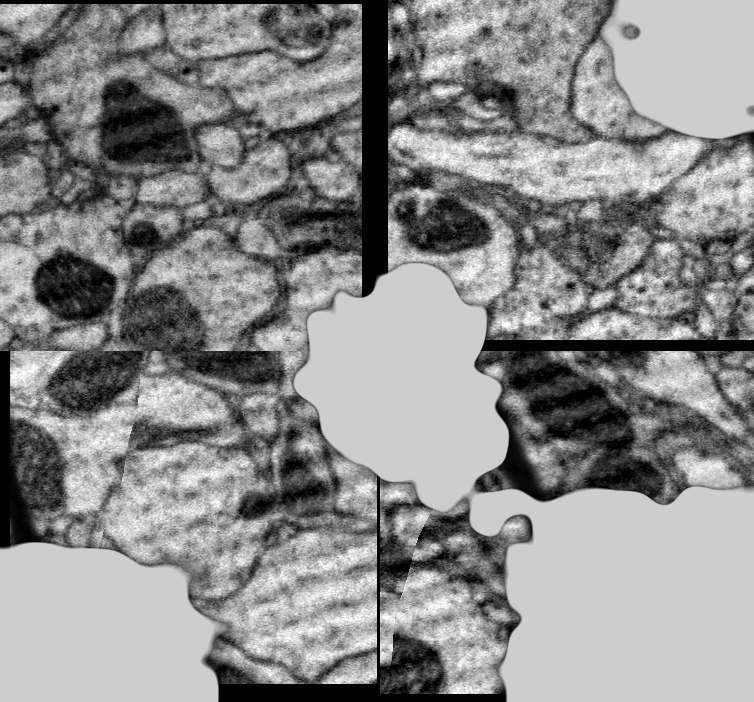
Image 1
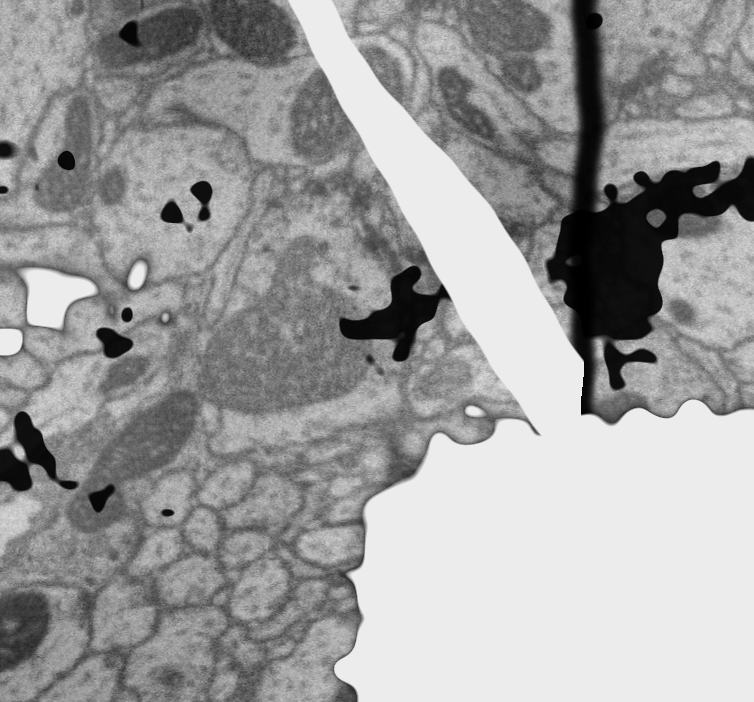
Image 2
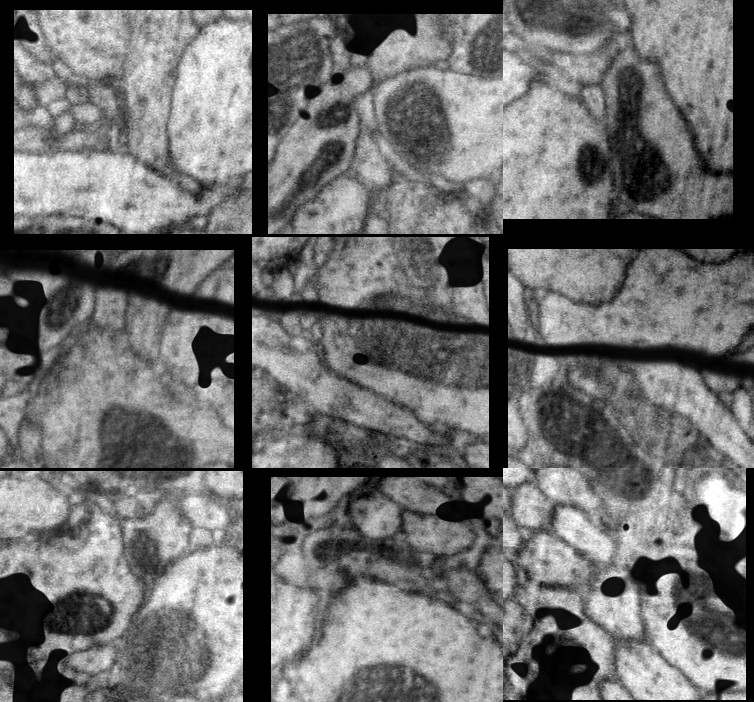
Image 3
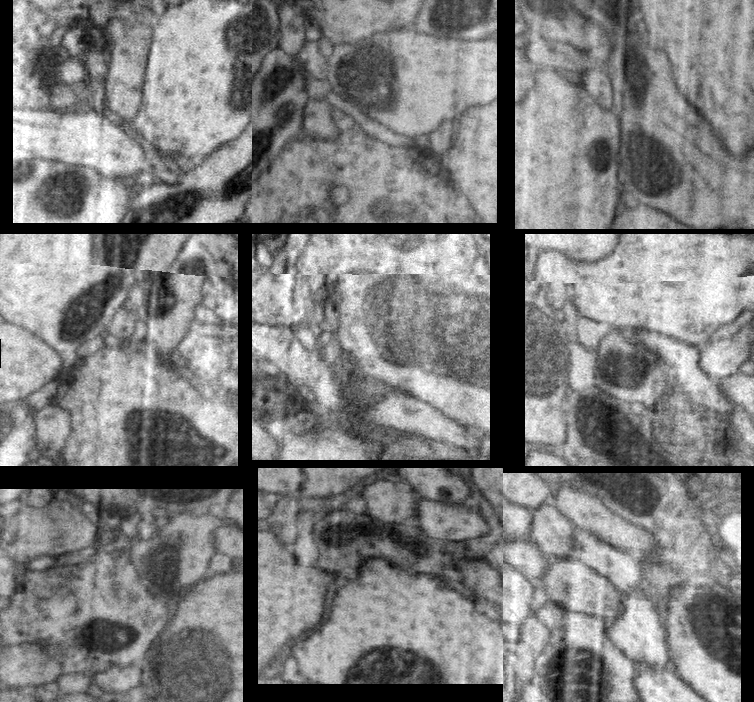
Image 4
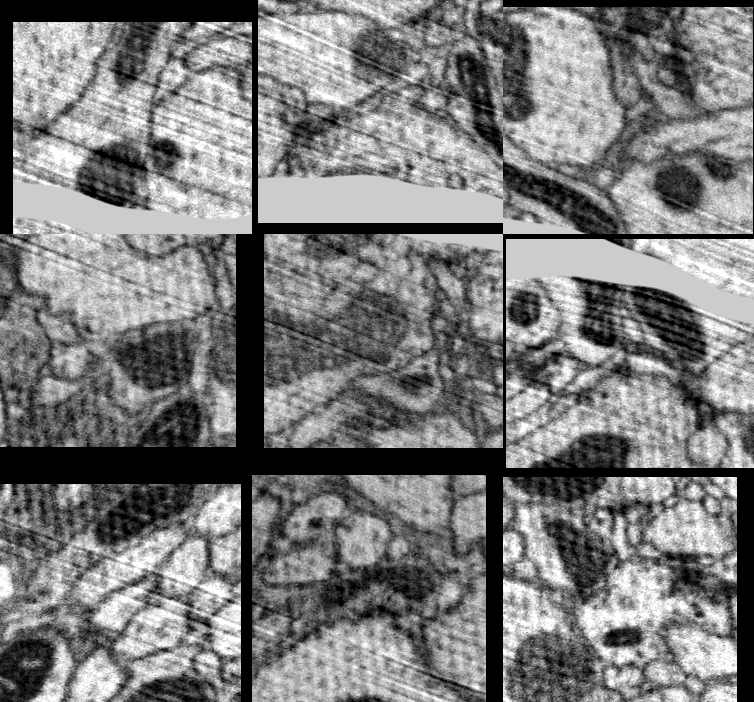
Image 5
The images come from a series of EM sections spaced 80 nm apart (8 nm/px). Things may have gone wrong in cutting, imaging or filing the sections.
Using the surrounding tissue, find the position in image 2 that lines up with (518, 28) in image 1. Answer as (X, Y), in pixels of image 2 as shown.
(615, 25)

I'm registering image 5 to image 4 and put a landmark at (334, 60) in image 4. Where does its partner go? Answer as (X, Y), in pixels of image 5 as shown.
(401, 44)

